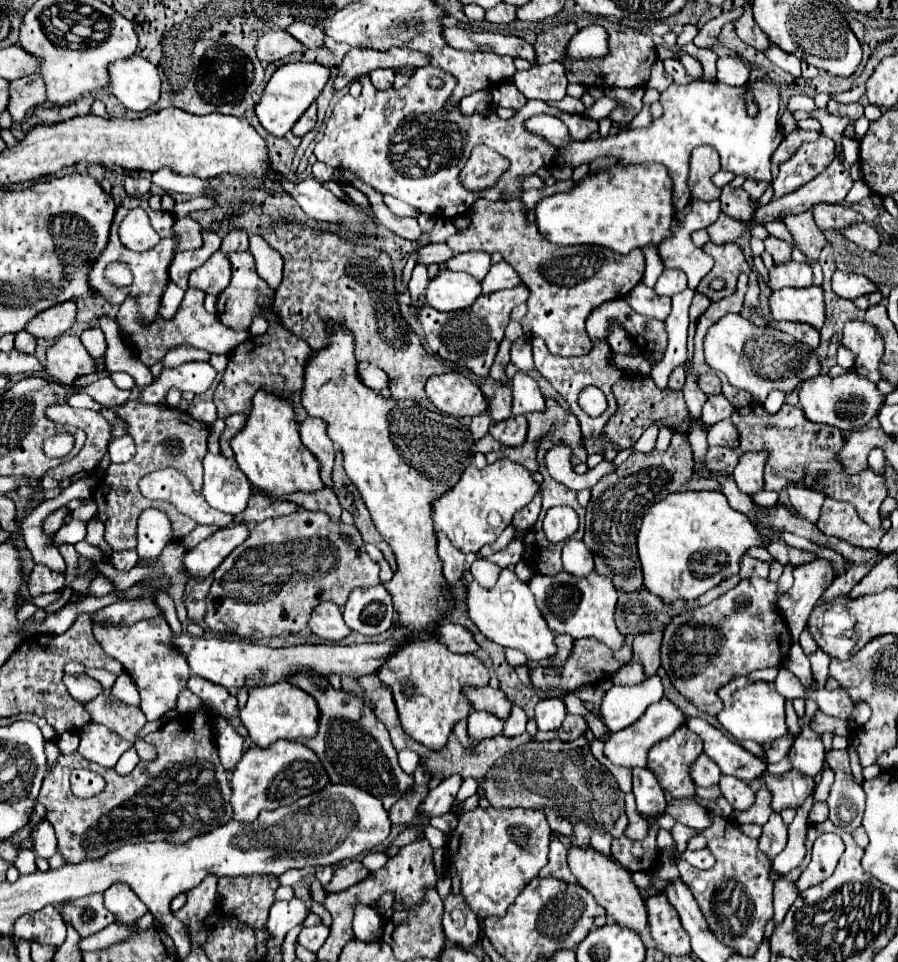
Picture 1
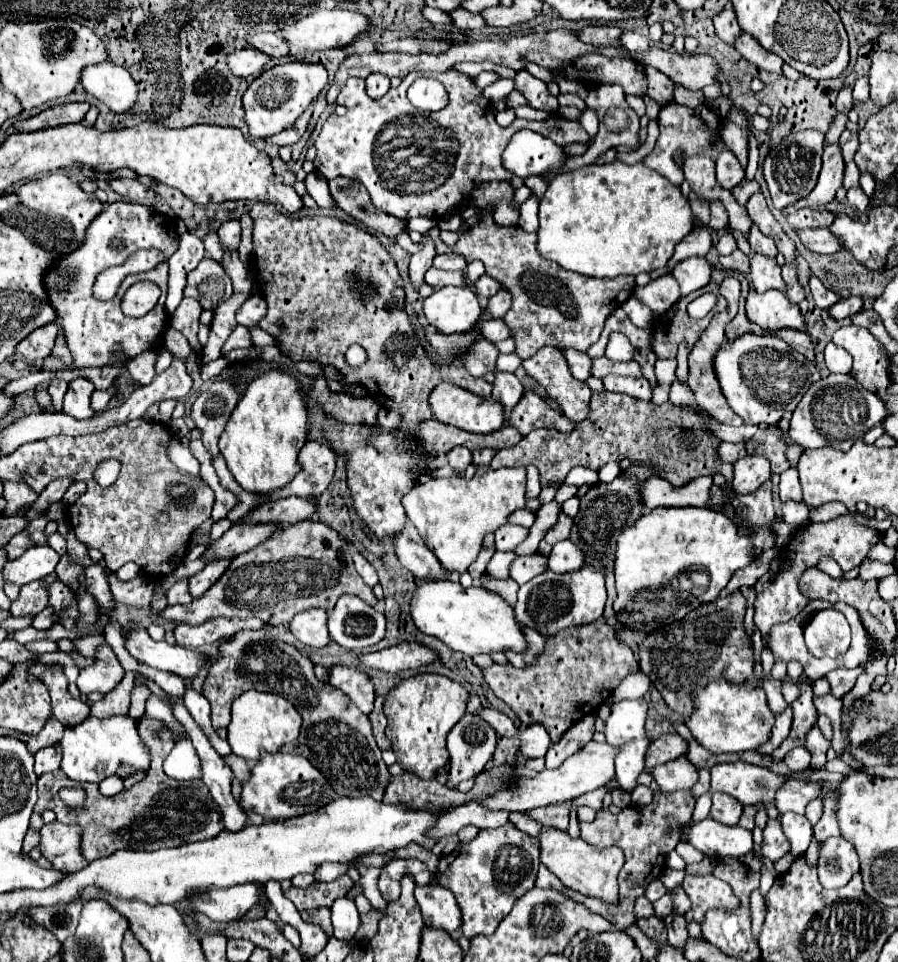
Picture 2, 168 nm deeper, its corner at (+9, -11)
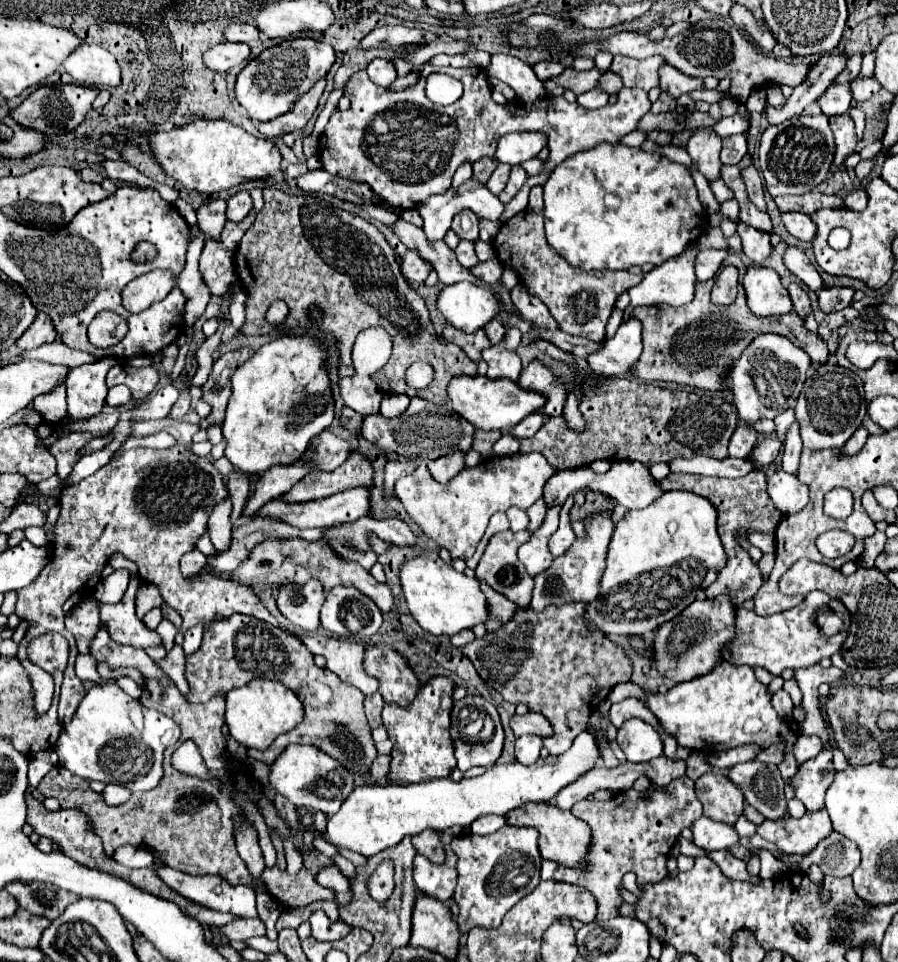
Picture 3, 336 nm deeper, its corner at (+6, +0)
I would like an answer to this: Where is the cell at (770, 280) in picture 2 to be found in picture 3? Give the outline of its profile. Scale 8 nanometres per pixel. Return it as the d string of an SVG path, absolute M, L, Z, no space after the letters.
M738 222L738 234L742 238L742 248L744 248L744 256L754 262L754 264L762 264L762 260L766 260L772 252L772 244L770 244L770 234L756 230L744 222Z

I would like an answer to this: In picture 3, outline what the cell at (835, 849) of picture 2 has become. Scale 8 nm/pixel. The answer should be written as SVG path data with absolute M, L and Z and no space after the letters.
M832 832L828 838L824 838L824 842L816 846L812 854L808 854L797 867L791 870L796 871L797 868L797 872L806 873L811 864L818 864L824 874L842 878L842 876L850 876L858 868L858 860L860 860L858 846L846 836Z

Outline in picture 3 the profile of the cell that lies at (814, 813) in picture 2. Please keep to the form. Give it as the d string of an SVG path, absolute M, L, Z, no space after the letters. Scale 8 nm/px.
M826 810L808 812L798 820L792 816L778 822L764 820L756 828L756 834L774 842L782 852L788 854L810 854L830 832L832 822Z

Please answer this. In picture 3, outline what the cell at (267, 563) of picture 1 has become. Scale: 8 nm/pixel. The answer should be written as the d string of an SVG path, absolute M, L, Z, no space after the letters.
M274 538L258 544L250 558L244 560L232 580L236 582L242 582L246 586L250 586L254 592L260 592L260 590L278 590L280 584L284 582L298 582L298 584L304 584L308 582L310 578L316 578L316 580L322 580L322 586L324 588L334 588L334 586L354 586L358 588L362 594L366 594L368 598L372 598L376 602L376 606L382 610L382 612L390 612L392 606L394 606L394 598L392 598L392 592L386 584L380 584L376 578L370 576L368 570L364 570L360 564L356 562L346 562L342 558L338 558L322 540L318 542L306 542L302 538L290 538L290 540L284 540L284 542L278 542Z

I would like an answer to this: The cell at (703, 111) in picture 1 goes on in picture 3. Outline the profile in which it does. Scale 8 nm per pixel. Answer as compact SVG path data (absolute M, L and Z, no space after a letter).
M538 132L504 134L496 146L496 158L510 166L534 158L546 146L546 136Z

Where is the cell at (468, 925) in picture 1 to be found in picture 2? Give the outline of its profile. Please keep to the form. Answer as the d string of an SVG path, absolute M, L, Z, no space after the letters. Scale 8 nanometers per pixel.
M433 881L431 885L417 887L415 899L431 929L445 929L449 935L457 935L461 931L461 909L447 887Z

